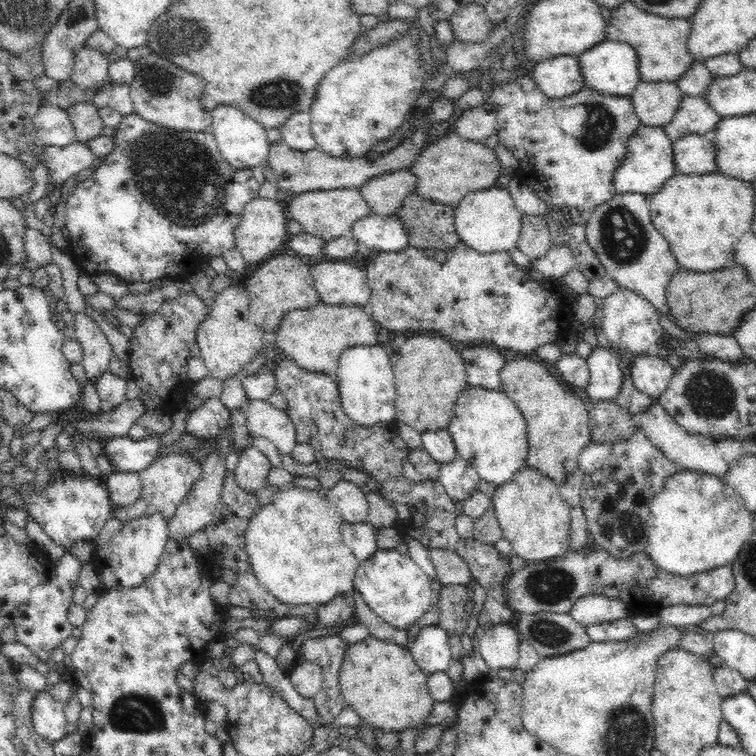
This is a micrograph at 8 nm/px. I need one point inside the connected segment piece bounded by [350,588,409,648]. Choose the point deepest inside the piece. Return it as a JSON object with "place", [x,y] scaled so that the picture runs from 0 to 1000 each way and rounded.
{"place":[500,831]}

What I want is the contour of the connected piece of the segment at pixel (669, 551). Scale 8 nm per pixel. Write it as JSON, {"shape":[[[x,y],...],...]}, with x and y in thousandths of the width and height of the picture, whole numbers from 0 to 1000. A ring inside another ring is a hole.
{"shape":[[[894,623],[889,630],[881,634],[878,646],[872,652],[868,652],[868,656],[862,657],[858,669],[857,700],[854,704],[856,721],[853,729],[857,731],[857,735],[860,735],[860,739],[865,742],[868,750],[892,761],[915,762],[925,757],[950,751],[952,747],[966,747],[968,741],[971,741],[974,734],[979,730],[979,726],[987,720],[987,716],[992,713],[996,704],[996,688],[996,677],[992,677],[985,671],[984,660],[979,656],[979,652],[972,646],[968,646],[968,643],[960,640],[956,634],[923,623]]]}

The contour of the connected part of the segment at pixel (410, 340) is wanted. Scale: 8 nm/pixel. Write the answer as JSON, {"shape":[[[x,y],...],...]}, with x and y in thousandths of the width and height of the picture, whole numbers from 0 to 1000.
{"shape":[[[526,444],[521,450],[511,450],[505,455],[508,463],[516,468],[520,493],[524,505],[524,556],[545,565],[553,573],[566,570],[591,569],[595,556],[599,553],[599,538],[602,537],[608,519],[619,513],[618,492],[610,466],[601,463],[594,448],[575,444]]]}

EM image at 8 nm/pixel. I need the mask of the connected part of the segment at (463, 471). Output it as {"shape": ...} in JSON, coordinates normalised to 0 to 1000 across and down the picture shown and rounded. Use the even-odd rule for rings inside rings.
{"shape":[[[607,604],[583,614],[578,632],[599,663],[616,661],[631,647],[635,634],[630,620]]]}

